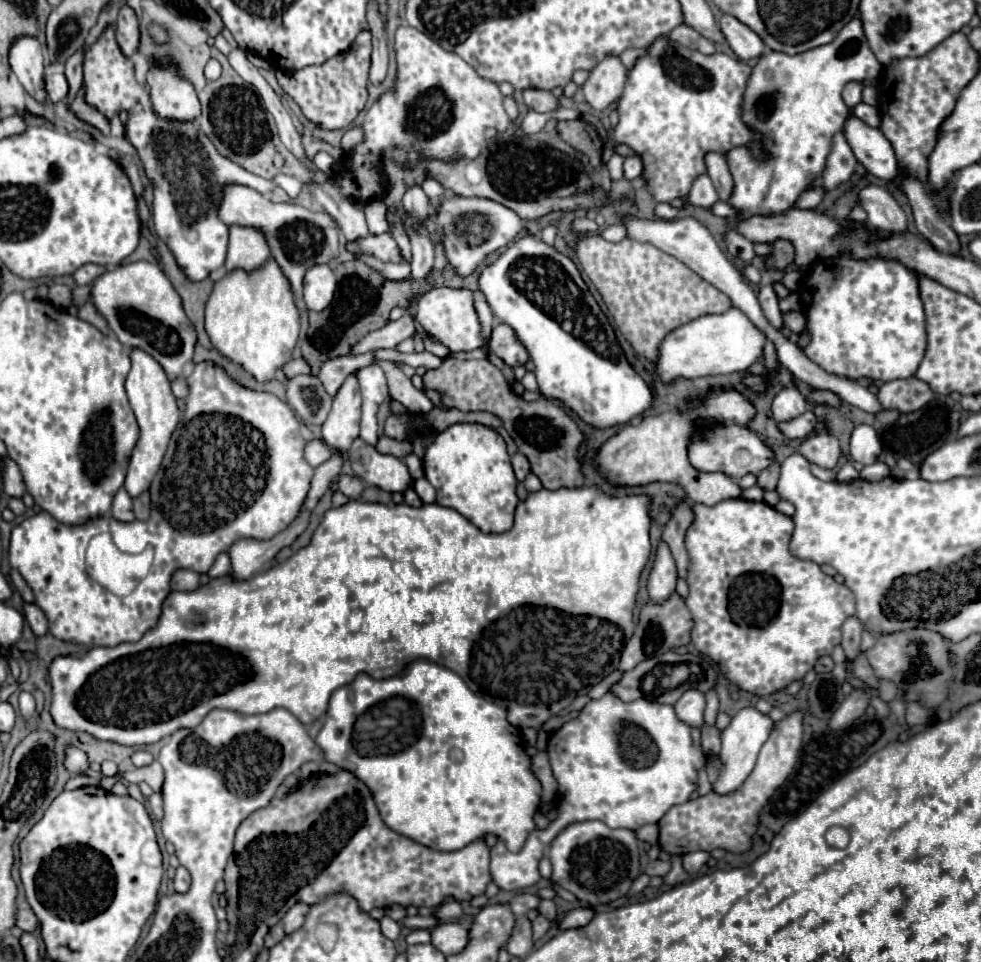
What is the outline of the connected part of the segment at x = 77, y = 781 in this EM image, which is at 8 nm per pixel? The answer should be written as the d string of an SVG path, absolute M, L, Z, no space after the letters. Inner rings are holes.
M75 775L69 779L64 787L65 790L75 790L84 786L100 786L100 779L90 776Z

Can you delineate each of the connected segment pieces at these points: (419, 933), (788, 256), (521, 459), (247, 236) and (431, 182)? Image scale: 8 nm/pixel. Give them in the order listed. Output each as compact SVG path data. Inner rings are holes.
M411 930L405 940L407 940L407 944L425 944L431 940L431 934L429 934L429 930Z
M777 240L777 242L773 242L773 254L769 258L771 266L773 268L785 268L785 266L789 266L793 262L793 256L795 256L793 252L795 252L795 248L793 248L793 244L789 240Z
M513 454L511 456L511 464L513 464L513 472L515 472L515 476L517 476L519 482L531 472L529 470L529 462L527 462L527 458L523 454Z
M231 226L229 228L229 250L225 260L225 270L245 270L253 272L265 266L269 260L269 248L265 246L265 238L257 234L257 230Z
M429 174L425 176L425 180L423 180L423 184L421 184L421 186L423 186L425 194L431 198L431 202L433 202L433 198L441 198L441 194L445 194L445 192L443 192L445 188L443 188L435 178L431 178Z

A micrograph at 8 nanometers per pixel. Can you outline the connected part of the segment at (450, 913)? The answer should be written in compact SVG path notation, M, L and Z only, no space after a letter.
M449 900L449 902L443 902L435 914L433 914L439 922L449 922L453 918L459 918L461 916L461 904L457 900Z

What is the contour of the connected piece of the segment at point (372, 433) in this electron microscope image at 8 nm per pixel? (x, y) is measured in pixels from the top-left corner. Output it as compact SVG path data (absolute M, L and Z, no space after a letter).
M371 364L367 368L357 370L355 376L359 380L363 400L359 437L374 446L379 438L377 408L389 398L385 374L381 368L377 368L377 364Z

